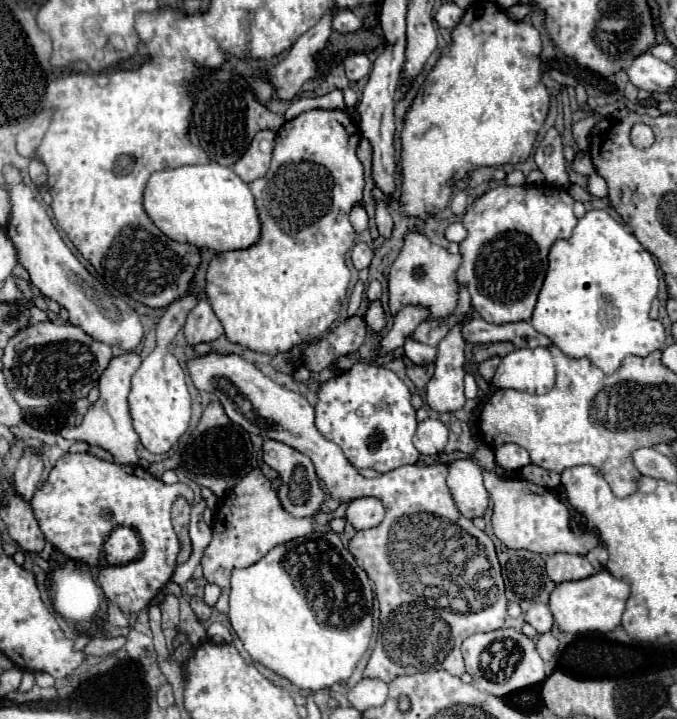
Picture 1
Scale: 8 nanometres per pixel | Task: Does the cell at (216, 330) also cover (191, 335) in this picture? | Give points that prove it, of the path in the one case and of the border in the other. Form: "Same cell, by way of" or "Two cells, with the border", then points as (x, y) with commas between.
Same cell, by way of (204, 332)

